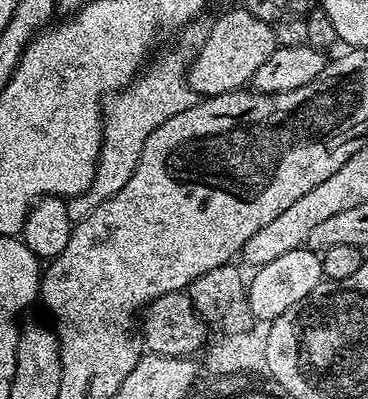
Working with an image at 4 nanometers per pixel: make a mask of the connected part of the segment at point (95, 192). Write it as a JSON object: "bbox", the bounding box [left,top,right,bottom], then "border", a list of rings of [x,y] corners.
{"bbox":[67,18,215,224],"border":[[[207,18],[192,19],[178,32],[179,44],[172,51],[165,52],[155,64],[152,62],[135,82],[121,91],[114,92],[106,100],[105,110],[102,112],[103,140],[93,181],[89,189],[85,189],[85,193],[72,195],[67,199],[71,224],[85,221],[85,217],[89,217],[89,213],[93,213],[97,205],[105,205],[105,201],[121,193],[121,189],[125,189],[125,181],[129,181],[129,177],[133,177],[137,169],[141,149],[145,149],[145,141],[149,141],[149,133],[165,125],[169,117],[177,117],[177,113],[185,113],[185,109],[189,109],[196,103],[195,90],[187,84],[187,69],[191,60],[195,58],[197,49],[205,45],[215,24],[214,18]]]}

